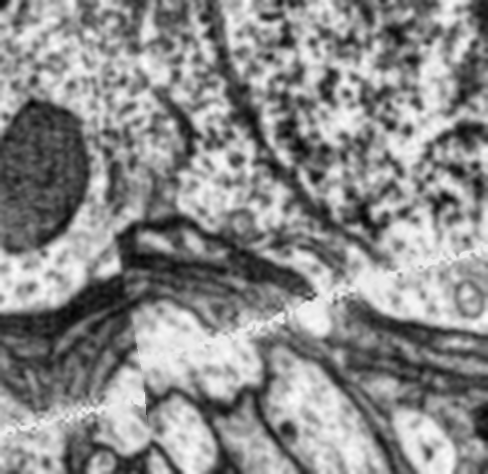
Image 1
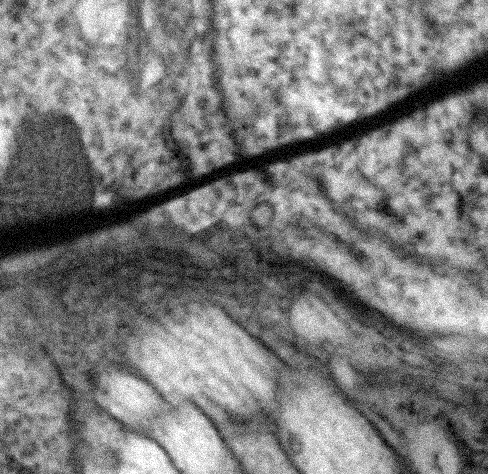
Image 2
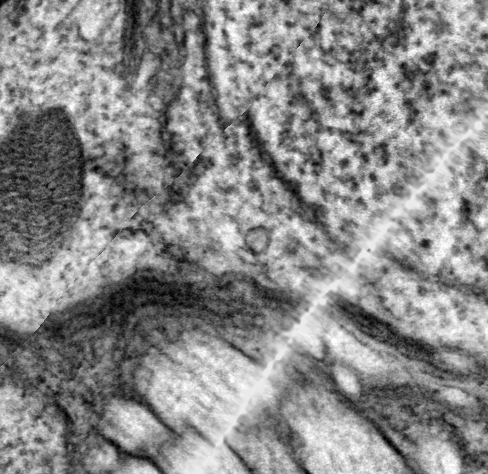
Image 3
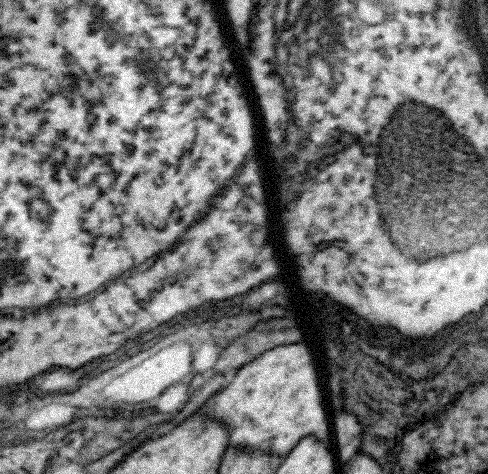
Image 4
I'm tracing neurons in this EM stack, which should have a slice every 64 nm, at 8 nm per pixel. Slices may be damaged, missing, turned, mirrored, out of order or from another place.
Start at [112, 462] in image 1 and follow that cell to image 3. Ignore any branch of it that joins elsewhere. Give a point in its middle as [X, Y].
[104, 457]

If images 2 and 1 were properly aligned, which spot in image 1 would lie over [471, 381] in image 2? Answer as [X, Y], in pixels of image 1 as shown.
[469, 380]

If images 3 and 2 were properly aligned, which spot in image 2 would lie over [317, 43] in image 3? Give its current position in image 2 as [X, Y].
[305, 74]

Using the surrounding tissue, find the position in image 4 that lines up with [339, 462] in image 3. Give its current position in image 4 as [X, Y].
[182, 473]

